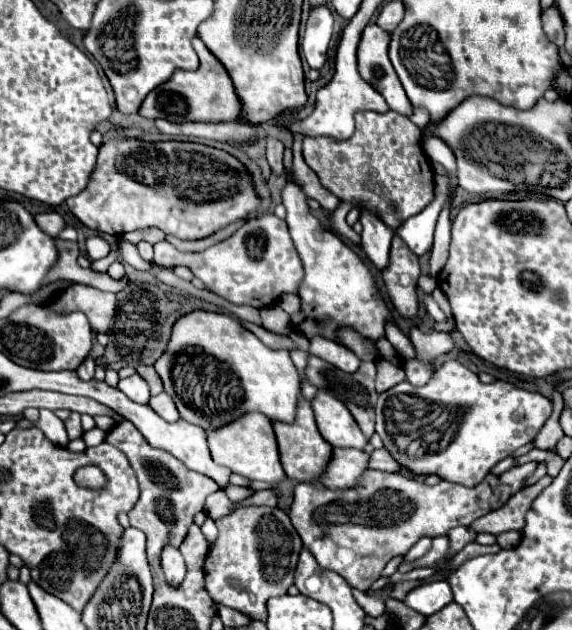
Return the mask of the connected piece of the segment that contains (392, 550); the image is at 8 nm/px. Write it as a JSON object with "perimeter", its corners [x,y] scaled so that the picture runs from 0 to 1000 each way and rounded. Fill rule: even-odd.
{"perimeter":[[[920,735],[888,744],[874,757],[850,754],[850,760],[825,776],[787,763],[752,773],[713,754],[671,748],[640,748],[629,757],[633,770],[601,779],[521,767],[507,824],[563,900],[591,906],[615,932],[640,938],[664,916],[675,894],[692,881],[710,881],[734,852],[780,849],[801,833],[822,837],[829,824],[874,808],[892,786],[913,776],[913,760],[934,744],[937,735]]]}

